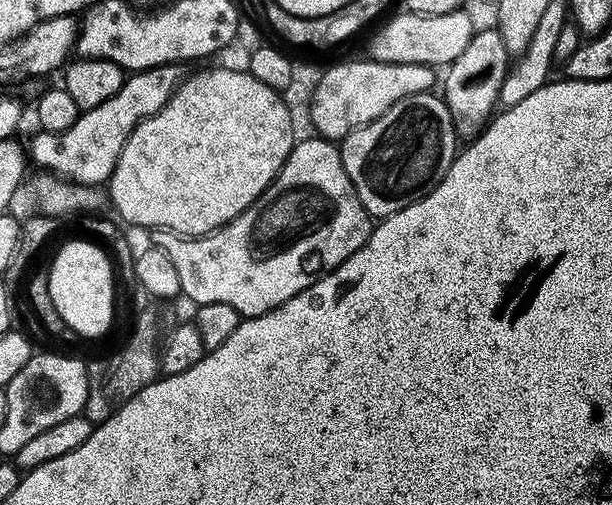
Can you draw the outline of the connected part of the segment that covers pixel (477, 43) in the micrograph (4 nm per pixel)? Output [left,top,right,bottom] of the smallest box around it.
[443,27,511,139]

